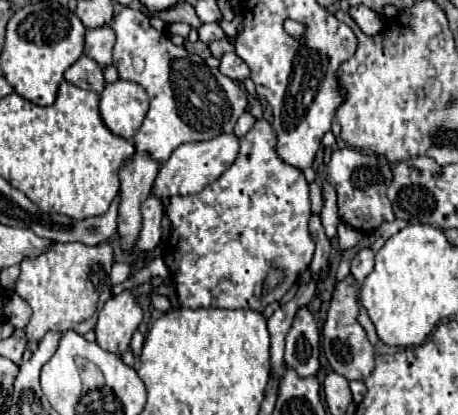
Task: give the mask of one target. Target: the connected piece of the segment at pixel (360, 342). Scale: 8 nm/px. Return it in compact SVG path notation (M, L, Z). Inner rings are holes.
M349 274L345 280L335 282L333 296L327 308L327 320L323 326L323 352L331 364L331 368L345 376L347 380L363 380L371 374L375 366L375 350L371 342L367 340L367 334L363 326L357 320L359 314L359 284L357 280Z

